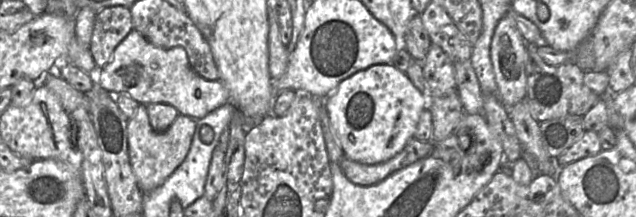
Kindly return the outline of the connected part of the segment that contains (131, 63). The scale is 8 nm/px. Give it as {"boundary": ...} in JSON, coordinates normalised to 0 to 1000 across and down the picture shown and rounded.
{"boundary":[[[209,129],[181,217],[175,276],[153,332],[151,373],[173,433],[197,429],[222,484],[266,479],[305,548],[319,544],[363,465],[346,369],[325,369],[300,313],[291,226],[245,217]]]}

